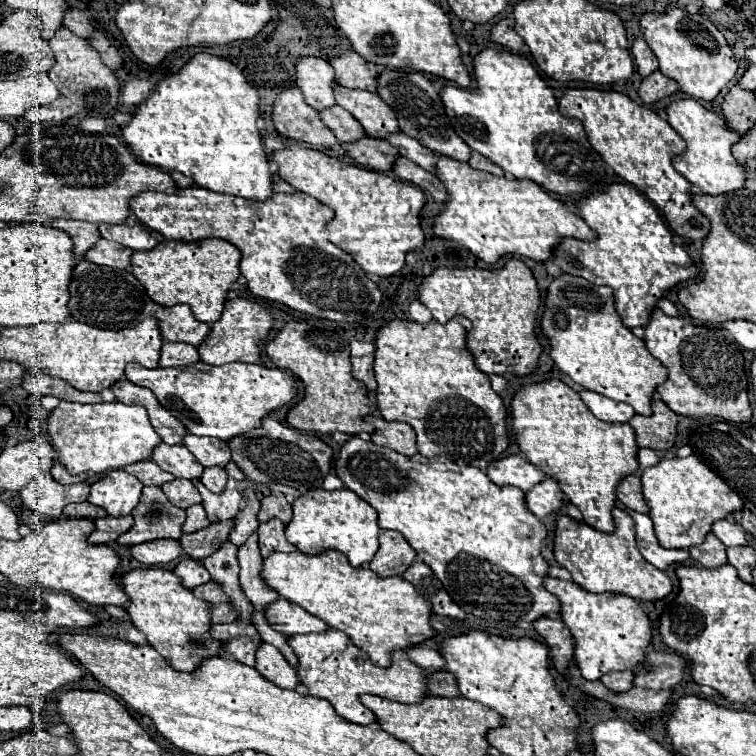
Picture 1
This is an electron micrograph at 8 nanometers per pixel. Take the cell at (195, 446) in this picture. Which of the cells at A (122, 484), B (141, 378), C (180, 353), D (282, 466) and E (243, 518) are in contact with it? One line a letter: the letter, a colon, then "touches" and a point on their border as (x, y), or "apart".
A: apart
B: touches (207, 435)
C: apart
D: touches (229, 449)
E: apart

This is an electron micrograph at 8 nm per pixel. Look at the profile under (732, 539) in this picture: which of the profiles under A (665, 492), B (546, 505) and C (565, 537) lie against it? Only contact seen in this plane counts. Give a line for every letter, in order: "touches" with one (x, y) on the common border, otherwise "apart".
A: touches (715, 521)
B: apart
C: apart

